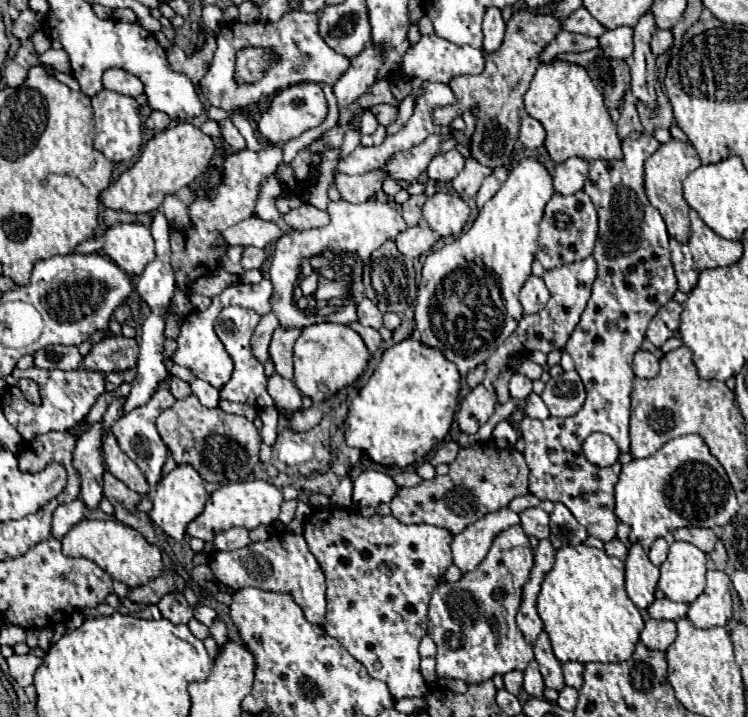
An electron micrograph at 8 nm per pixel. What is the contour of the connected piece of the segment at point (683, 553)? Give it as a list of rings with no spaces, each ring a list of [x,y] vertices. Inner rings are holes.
[[[674,542],[670,546],[666,562],[660,566],[658,588],[664,592],[668,600],[690,604],[704,592],[704,582],[706,582],[704,574],[706,574],[706,554],[688,542]]]

